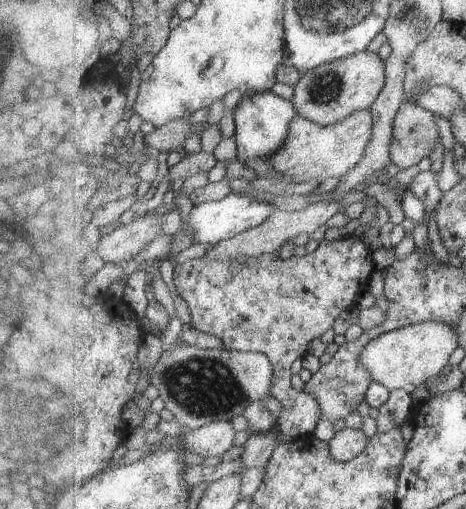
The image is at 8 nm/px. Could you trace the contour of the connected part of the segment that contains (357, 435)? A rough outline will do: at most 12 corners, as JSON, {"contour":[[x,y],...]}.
{"contour":[[344,426],[329,441],[332,459],[352,461],[368,447],[364,431]]}

